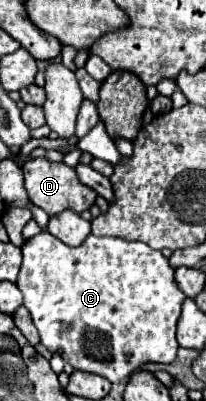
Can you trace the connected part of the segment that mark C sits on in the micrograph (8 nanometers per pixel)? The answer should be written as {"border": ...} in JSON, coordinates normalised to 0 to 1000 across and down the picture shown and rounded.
{"border":[[[194,576],[184,586],[165,586],[155,596],[136,596],[107,611],[107,636],[117,636],[117,651],[107,651],[107,666],[97,666],[97,686],[87,686],[78,711],[87,711],[87,721],[117,736],[117,766],[155,786],[155,800],[165,800],[184,830],[194,830],[204,860],[233,875],[252,875],[252,880],[291,880],[311,890],[311,900],[330,900],[359,920],[495,935],[544,960],[573,960],[602,945],[621,945],[621,935],[641,925],[660,925],[680,910],[699,910],[699,905],[835,905],[854,895],[854,880],[864,880],[864,865],[874,865],[864,850],[854,850],[854,805],[874,796],[883,756],[913,741],[874,726],[874,716],[854,706],[854,691],[845,691],[845,676],[854,671],[825,666],[816,646],[786,636],[786,626],[748,626],[738,616],[718,616],[689,601],[612,601],[612,596],[563,596],[563,591],[466,591],[447,581],[427,586],[427,596],[408,596],[408,606],[388,616],[330,616],[291,596],[272,596],[262,586],[243,586],[233,576]]]}

